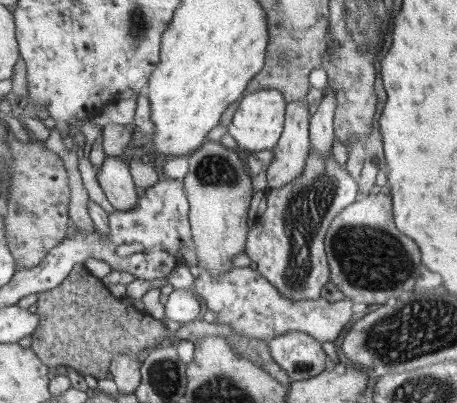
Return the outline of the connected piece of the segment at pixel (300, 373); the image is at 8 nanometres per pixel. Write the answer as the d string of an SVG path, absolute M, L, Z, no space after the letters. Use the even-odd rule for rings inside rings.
M291 331L270 342L272 357L287 371L292 381L309 380L330 367L322 344L307 332Z

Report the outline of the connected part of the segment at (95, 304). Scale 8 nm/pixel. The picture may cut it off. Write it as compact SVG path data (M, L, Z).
M83 264L77 265L73 272L54 290L40 293L37 301L37 312L40 316L40 325L32 335L32 349L37 352L41 360L49 367L53 366L72 366L85 375L91 375L98 381L111 379L110 366L115 357L120 353L132 354L138 362L143 363L146 357L155 348L174 340L188 340L195 342L203 338L225 335L225 326L214 320L207 322L203 317L199 320L183 323L181 327L170 334L168 329L162 324L161 320L153 318L145 311L139 311L128 298L115 298L111 295L108 288L104 286L101 279L96 278L87 270Z

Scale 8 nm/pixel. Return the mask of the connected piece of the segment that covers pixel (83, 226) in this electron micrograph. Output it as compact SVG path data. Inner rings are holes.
M57 137L49 139L46 144L49 150L57 152L65 163L69 175L69 186L72 188L72 199L70 200L70 217L79 232L93 234L96 230L96 224L89 212L90 194L84 185L84 178L79 170L79 158L73 152L67 152L65 144Z

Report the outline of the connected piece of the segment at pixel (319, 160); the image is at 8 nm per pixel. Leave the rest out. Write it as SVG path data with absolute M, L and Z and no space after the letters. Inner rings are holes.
M314 149L305 172L283 188L268 189L267 208L250 228L246 254L257 264L267 280L289 300L317 300L325 284L332 280L332 268L326 252L331 223L345 207L355 203L360 182L332 156L325 161Z

